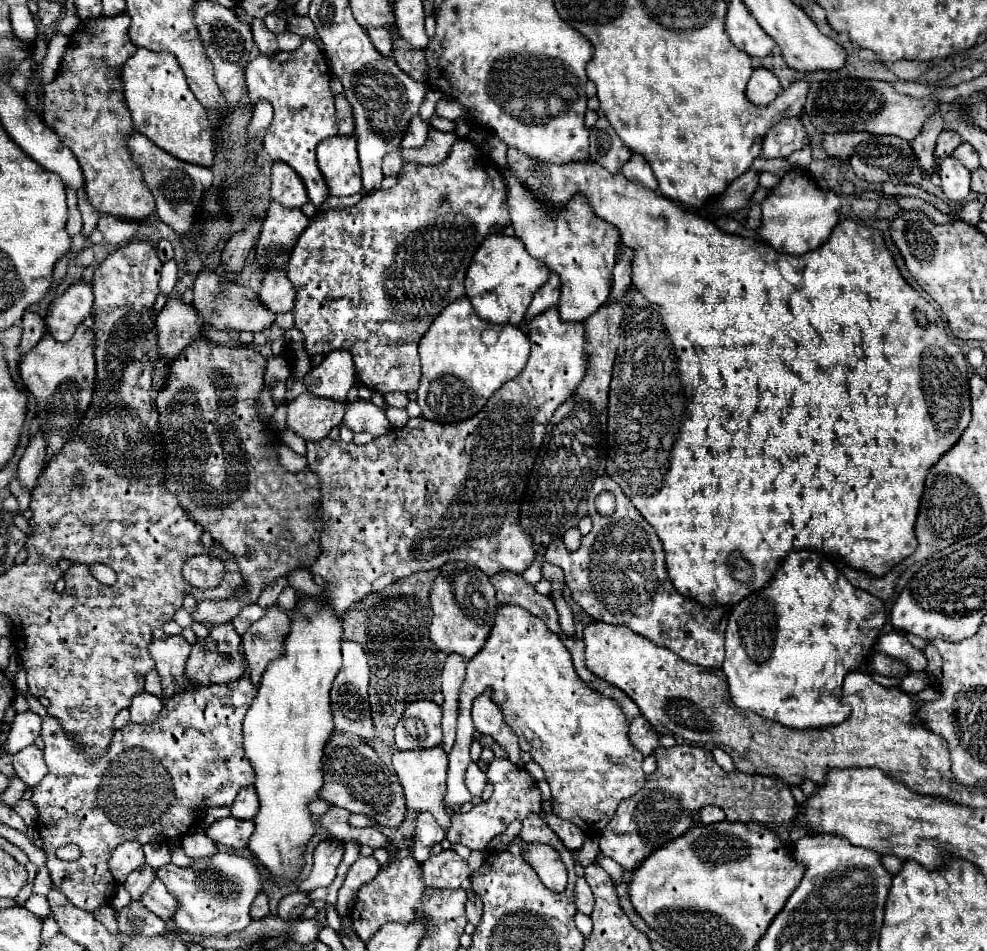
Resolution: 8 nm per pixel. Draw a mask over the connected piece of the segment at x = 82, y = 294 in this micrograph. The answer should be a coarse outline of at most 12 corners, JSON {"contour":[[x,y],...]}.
{"contour":[[90,281],[72,283],[46,315],[54,339],[68,343],[92,315]]}

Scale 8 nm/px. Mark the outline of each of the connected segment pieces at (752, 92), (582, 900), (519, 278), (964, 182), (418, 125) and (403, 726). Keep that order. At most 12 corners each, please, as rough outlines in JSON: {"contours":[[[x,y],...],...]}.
{"contours":[[[756,69],[746,97],[754,105],[768,105],[780,93],[778,77]],[[578,877],[574,893],[576,909],[592,913],[594,895],[584,877]],[[488,235],[466,271],[480,319],[520,325],[548,267]],[[954,157],[940,165],[942,191],[950,201],[970,195],[970,171]],[[418,117],[410,123],[402,147],[422,147],[428,125]],[[410,703],[394,729],[398,749],[440,745],[442,709]]]}

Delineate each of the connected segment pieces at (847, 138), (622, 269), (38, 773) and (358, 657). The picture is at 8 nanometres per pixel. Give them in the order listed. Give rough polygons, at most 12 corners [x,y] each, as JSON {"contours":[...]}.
{"contours":[[[868,133],[824,135],[822,147],[830,157],[848,159]],[[624,247],[614,265],[610,299],[620,299],[630,285],[634,249]],[[28,745],[12,757],[16,775],[34,787],[46,775],[42,751]],[[342,643],[332,683],[334,729],[376,737],[370,667],[360,643]]]}

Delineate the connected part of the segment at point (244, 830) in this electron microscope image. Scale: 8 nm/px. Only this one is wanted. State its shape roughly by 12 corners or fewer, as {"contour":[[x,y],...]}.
{"contour":[[218,819],[206,829],[216,845],[240,849],[254,833],[254,821]]}

